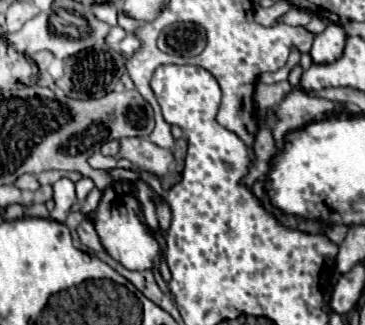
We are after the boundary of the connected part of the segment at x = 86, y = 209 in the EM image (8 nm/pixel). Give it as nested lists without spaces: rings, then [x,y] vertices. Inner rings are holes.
[[[94,188],[89,193],[83,204],[83,207],[81,209],[83,215],[87,216],[91,214],[91,212],[94,212],[97,209],[100,199],[101,199],[101,192],[97,188]]]

